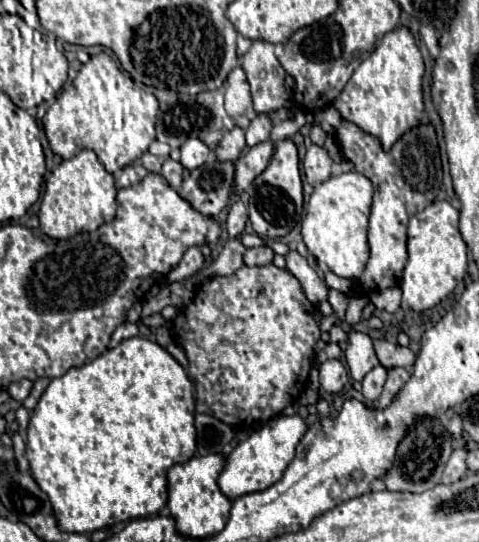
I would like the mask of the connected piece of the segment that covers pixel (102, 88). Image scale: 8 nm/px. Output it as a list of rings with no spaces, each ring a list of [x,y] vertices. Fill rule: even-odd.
[[[106,53],[94,55],[74,79],[74,88],[65,89],[56,99],[56,103],[46,111],[42,125],[50,143],[50,149],[60,155],[62,159],[74,157],[80,149],[92,149],[106,171],[114,173],[132,161],[140,159],[142,153],[148,151],[148,145],[156,139],[156,113],[158,113],[158,99],[154,97],[154,88],[146,85],[135,84],[128,73],[118,69],[117,62]]]

